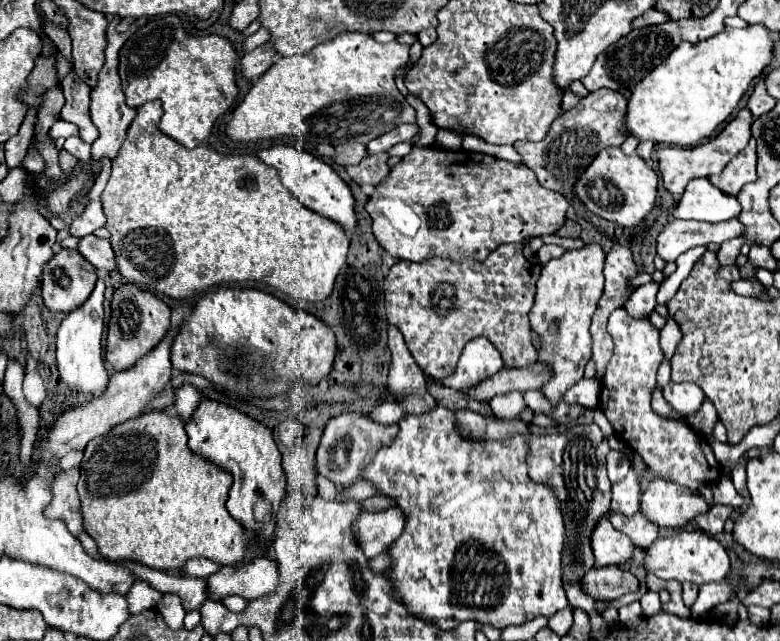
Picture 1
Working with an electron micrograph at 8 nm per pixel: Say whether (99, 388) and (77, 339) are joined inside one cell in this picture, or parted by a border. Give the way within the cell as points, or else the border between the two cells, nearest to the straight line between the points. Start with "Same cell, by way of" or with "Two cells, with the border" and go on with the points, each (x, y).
Same cell, by way of (84, 364)

